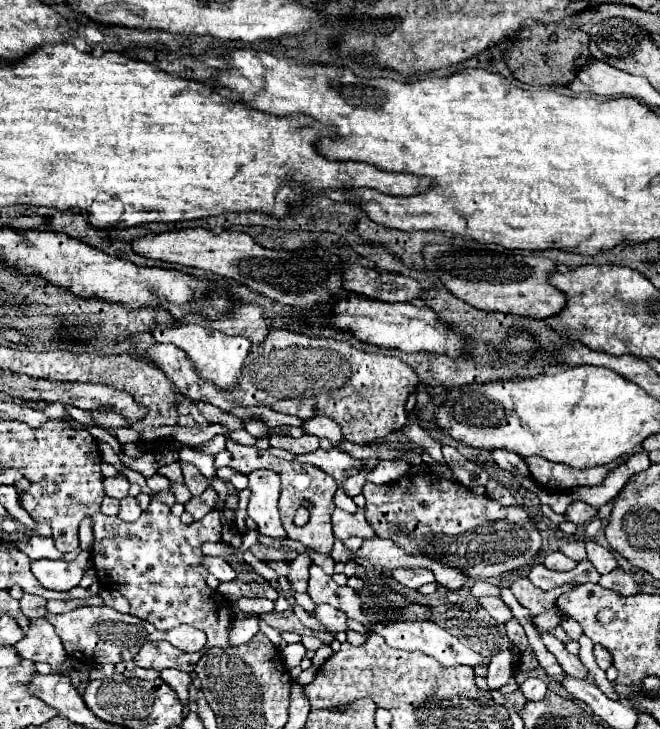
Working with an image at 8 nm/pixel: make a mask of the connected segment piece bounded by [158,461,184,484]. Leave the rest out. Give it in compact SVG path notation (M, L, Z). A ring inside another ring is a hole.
M179 461L159 468L158 473L167 477L170 481L176 481L184 484L181 465Z

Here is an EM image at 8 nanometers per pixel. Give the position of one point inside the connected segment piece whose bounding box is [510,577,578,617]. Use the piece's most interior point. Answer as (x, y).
(536, 601)

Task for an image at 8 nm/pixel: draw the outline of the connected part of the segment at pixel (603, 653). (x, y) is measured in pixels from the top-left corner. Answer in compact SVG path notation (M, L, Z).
M595 644L593 652L598 666L606 671L612 665L611 654L607 649L598 644Z

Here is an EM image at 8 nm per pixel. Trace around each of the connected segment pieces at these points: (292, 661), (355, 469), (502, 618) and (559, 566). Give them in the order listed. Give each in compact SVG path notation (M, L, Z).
M294 643L294 645L288 645L286 649L282 649L282 655L284 655L284 665L294 667L294 665L300 665L302 657L306 655L306 649L302 643Z
M318 449L314 453L306 453L306 455L296 455L296 461L300 463L312 463L316 467L320 467L324 473L332 475L336 479L336 483L342 483L344 479L360 473L366 465L364 461L358 461L358 459L352 459L350 455L344 455L340 449L330 449L330 451L324 451L324 449Z
M482 597L478 601L498 623L506 623L512 619L512 611L508 609L508 605L500 597Z
M556 551L556 553L550 553L550 555L546 557L544 567L550 569L550 571L570 571L570 569L576 567L576 563L574 563L574 561L568 561L568 557L566 557L564 553Z

